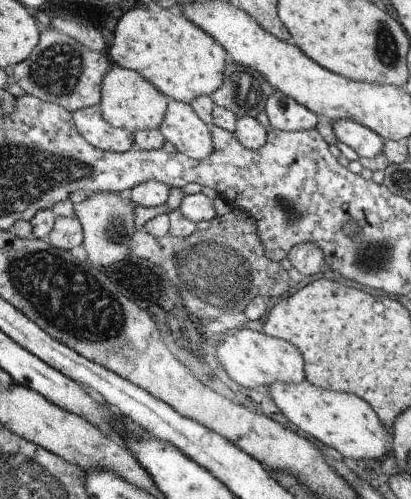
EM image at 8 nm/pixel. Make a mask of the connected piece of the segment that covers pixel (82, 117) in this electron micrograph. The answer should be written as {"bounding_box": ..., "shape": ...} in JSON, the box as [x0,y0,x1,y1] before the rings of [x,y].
{"bounding_box":[73,105,132,153],"shape":[[[100,105],[74,111],[73,118],[86,142],[98,149],[124,153],[132,148],[132,134],[128,129],[111,126],[102,114]]]}

